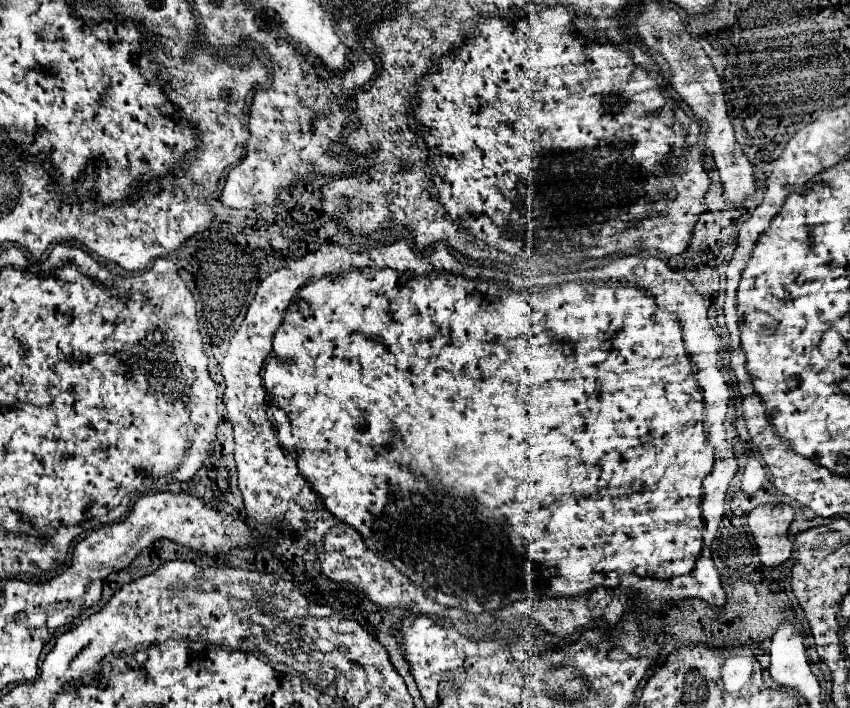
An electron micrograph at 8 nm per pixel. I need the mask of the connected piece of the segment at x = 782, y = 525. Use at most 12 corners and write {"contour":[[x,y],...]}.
{"contour":[[765,504],[747,524],[765,566],[791,558],[793,508]]}

